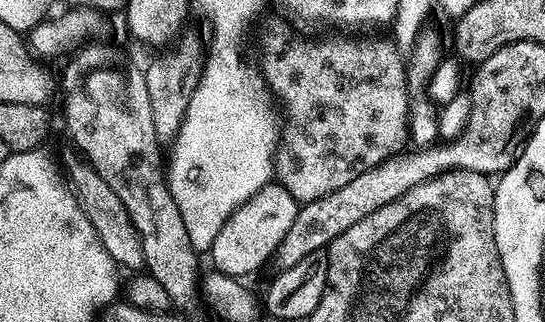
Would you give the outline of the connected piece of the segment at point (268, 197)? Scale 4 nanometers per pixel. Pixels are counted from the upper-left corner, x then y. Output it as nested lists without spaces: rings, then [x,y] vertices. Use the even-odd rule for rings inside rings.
[[[271,181],[260,188],[244,205],[240,205],[224,221],[224,229],[216,233],[216,241],[208,252],[209,258],[214,258],[213,265],[219,272],[235,277],[246,277],[253,271],[258,271],[262,266],[269,264],[274,258],[274,250],[284,241],[284,233],[292,221],[296,221],[299,209],[298,200],[288,193],[288,189],[277,181]]]

